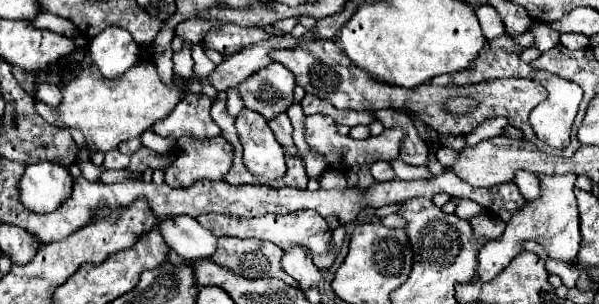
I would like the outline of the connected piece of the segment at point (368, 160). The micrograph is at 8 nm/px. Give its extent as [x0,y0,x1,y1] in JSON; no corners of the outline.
[305,114,401,170]

